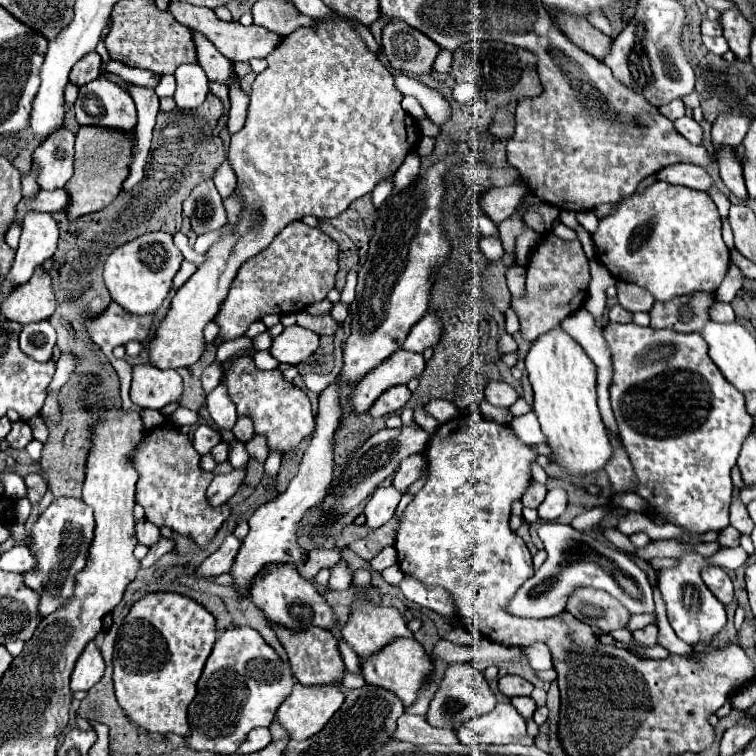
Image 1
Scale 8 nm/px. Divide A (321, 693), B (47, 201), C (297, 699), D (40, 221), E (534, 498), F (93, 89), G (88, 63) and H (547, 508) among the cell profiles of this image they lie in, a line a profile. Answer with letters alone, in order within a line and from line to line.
A C
B
D
E
F
G
H

